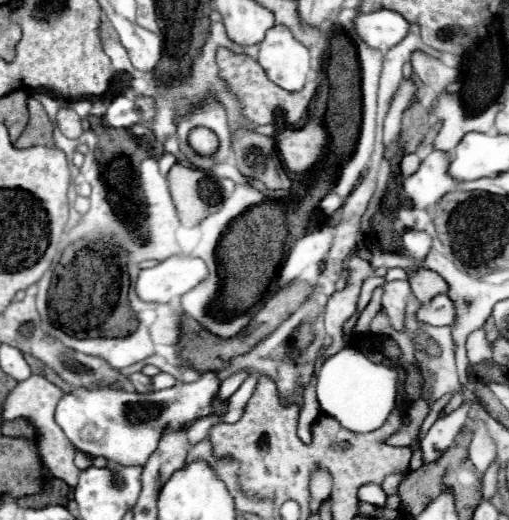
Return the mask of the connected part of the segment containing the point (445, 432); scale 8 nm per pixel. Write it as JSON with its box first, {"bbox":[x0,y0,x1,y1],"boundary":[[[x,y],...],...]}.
{"bbox":[421,401,471,465],"boundary":[[[471,401],[463,403],[463,405],[461,405],[459,409],[455,409],[453,413],[445,415],[445,417],[439,417],[439,419],[435,421],[435,425],[427,431],[427,435],[425,435],[423,441],[421,441],[425,465],[437,461],[439,455],[453,445],[457,433],[461,431],[461,427],[463,427],[465,421],[467,421],[469,409],[471,409]]]}

